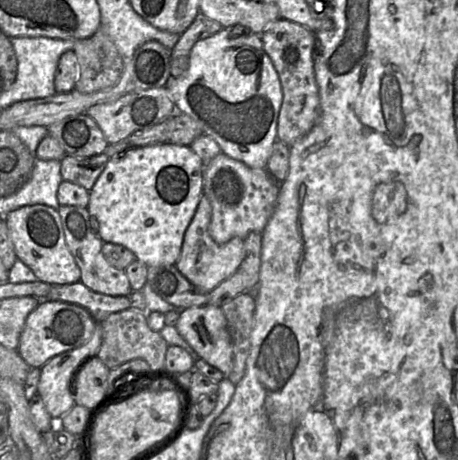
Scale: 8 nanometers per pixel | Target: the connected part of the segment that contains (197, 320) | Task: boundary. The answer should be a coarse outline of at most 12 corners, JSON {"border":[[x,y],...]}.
{"border":[[220,307],[181,309],[174,327],[224,376],[233,345]]}

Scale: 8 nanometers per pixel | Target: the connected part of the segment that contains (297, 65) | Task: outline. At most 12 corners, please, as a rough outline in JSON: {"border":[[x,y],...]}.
{"border":[[278,19],[260,38],[282,87],[277,141],[320,117],[315,33]]}

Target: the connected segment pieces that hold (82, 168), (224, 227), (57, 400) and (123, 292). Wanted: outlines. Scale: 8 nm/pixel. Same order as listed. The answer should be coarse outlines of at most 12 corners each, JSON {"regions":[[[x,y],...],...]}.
{"regions":[[[65,155],[61,177],[90,191],[109,157]],[[223,153],[204,164],[212,240],[262,233],[279,184]],[[102,329],[40,368],[37,394],[54,420],[75,405],[74,376]],[[60,205],[67,248],[80,282],[97,293],[129,296],[124,270],[111,266],[88,209]]]}

